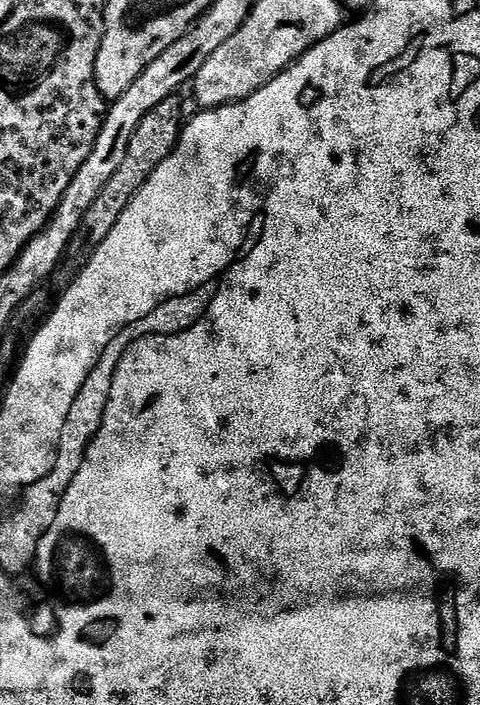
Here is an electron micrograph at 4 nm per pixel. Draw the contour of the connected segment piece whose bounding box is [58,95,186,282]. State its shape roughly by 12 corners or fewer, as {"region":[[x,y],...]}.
{"region":[[179,95],[134,130],[126,159],[82,218],[58,269],[88,265],[150,174],[170,158],[186,115]]}

